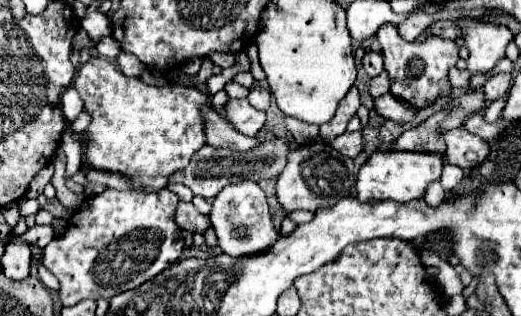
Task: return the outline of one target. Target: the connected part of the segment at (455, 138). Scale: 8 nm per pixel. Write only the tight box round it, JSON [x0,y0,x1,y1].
[443,127,491,169]

